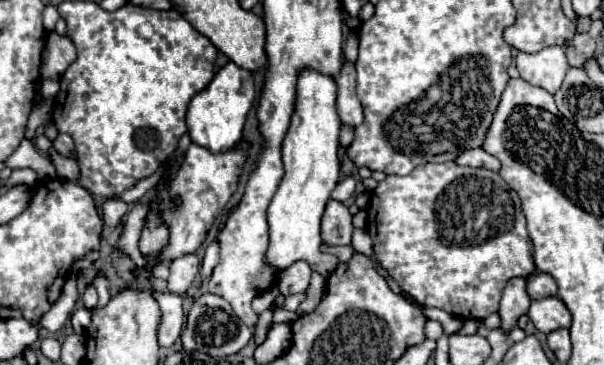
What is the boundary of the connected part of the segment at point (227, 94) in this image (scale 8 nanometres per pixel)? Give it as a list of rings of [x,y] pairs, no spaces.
[[[228,62],[210,82],[206,90],[194,96],[190,102],[186,122],[188,122],[188,134],[194,144],[218,154],[232,150],[232,146],[242,138],[242,128],[246,122],[246,114],[252,108],[254,102],[254,78],[248,70],[236,66],[234,62]]]

